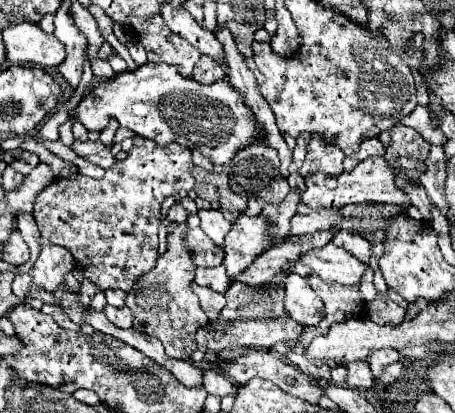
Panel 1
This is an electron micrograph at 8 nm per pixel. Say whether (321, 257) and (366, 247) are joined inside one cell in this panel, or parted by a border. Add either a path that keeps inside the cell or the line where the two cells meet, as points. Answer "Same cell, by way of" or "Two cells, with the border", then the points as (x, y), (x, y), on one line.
Two cells, with the border (330, 243), (347, 250), (354, 258), (368, 263)

